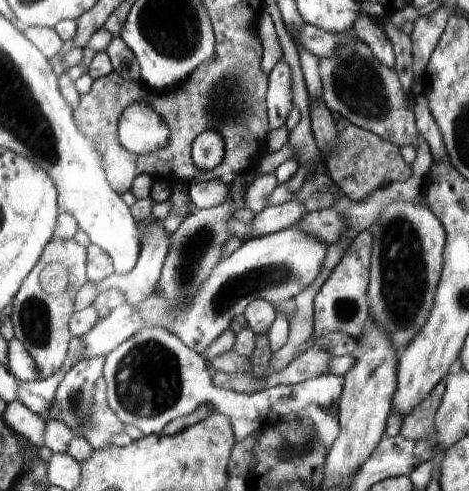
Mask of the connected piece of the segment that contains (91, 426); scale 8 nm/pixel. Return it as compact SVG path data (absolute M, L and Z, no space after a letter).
M99 377L94 383L93 415L84 424L82 436L93 450L111 445L112 436L124 432L122 421L113 413L106 400L106 381Z

